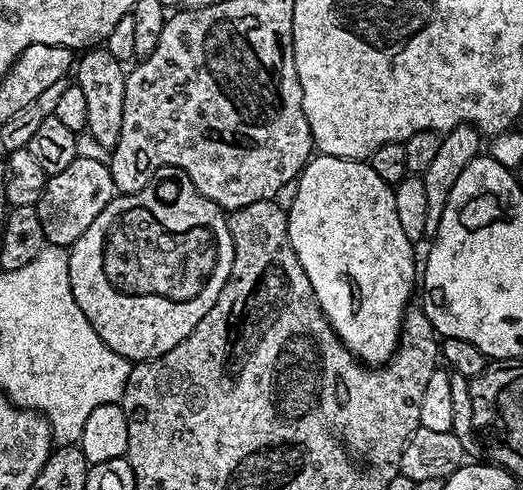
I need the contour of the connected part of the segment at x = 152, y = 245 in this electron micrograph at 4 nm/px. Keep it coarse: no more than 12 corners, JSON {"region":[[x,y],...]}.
{"region":[[179,168],[69,250],[119,356],[189,338],[231,276],[226,211]]}

